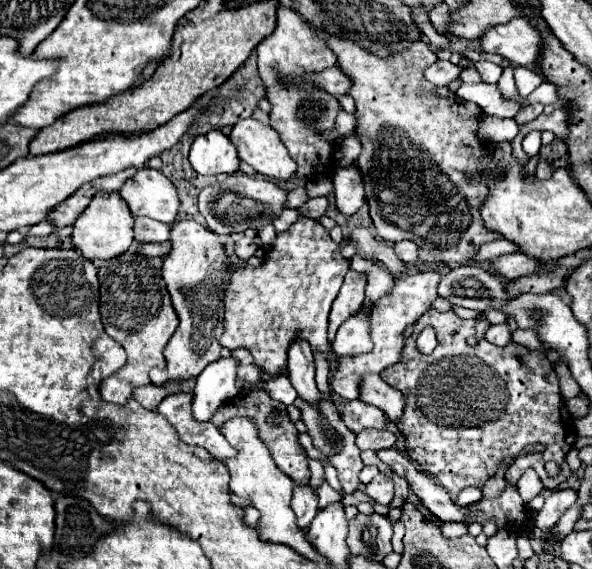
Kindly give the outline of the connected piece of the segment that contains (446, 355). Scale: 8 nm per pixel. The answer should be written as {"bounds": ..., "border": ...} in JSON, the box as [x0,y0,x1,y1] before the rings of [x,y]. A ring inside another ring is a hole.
{"bounds":[380,310,576,494],"border":[[[428,310],[424,316],[420,316],[414,334],[406,340],[404,356],[400,358],[400,364],[394,364],[392,368],[386,368],[384,372],[380,372],[380,378],[386,384],[392,384],[392,388],[398,388],[404,396],[404,412],[402,412],[402,418],[396,422],[396,428],[400,430],[406,442],[404,448],[410,460],[418,462],[422,470],[434,476],[438,484],[444,486],[450,494],[458,494],[468,486],[482,488],[486,480],[498,472],[498,466],[506,454],[518,454],[516,462],[504,474],[508,484],[516,484],[524,474],[524,470],[532,466],[540,482],[544,484],[544,488],[554,490],[572,476],[572,470],[566,464],[566,454],[576,440],[574,420],[564,406],[564,400],[558,388],[558,376],[552,364],[546,360],[546,356],[538,350],[528,350],[520,344],[498,348],[486,342],[484,332],[488,326],[490,326],[488,320],[476,320],[476,318],[464,320],[464,318],[458,318],[454,312]],[[426,326],[432,326],[438,338],[438,346],[428,356],[420,354],[416,348],[416,338]],[[468,338],[476,338],[478,342],[474,346],[468,346]],[[532,442],[544,442],[546,452],[520,456],[524,446]],[[548,460],[554,460],[562,466],[562,472],[558,478],[550,478],[546,474],[544,464]]]}

